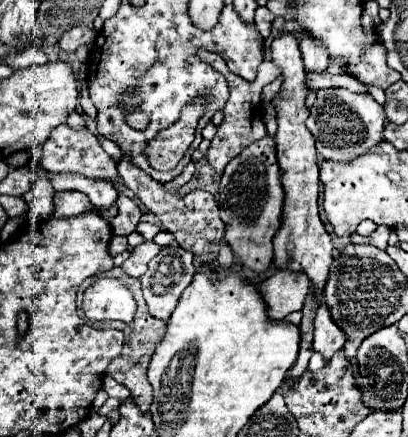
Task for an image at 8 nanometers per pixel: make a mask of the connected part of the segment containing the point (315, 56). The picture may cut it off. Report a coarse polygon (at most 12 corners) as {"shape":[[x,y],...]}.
{"shape":[[302,35],[300,51],[306,71],[322,73],[328,67],[326,45]]}

